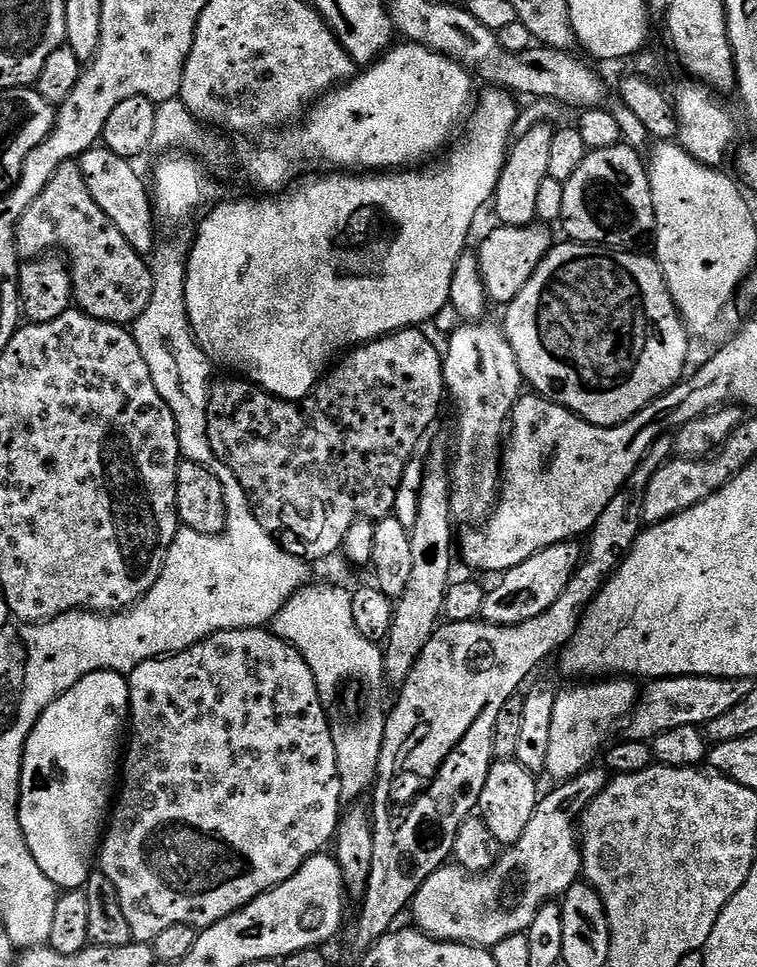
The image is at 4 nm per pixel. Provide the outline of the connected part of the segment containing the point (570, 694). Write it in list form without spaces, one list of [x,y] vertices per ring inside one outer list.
[[[608,678],[605,684],[600,682],[580,682],[577,688],[568,688],[557,691],[554,702],[554,716],[550,718],[550,742],[546,750],[546,764],[544,772],[552,775],[556,782],[572,780],[583,772],[585,768],[597,759],[598,753],[609,743],[608,735],[616,728],[620,719],[627,717],[635,709],[638,703],[638,688],[635,688],[633,681],[628,678]]]

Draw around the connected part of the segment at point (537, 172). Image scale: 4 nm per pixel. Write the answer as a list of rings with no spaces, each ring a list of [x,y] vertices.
[[[536,124],[529,132],[524,132],[521,136],[519,133],[518,139],[509,147],[494,197],[494,209],[496,208],[496,216],[500,219],[497,221],[501,225],[521,228],[536,220],[538,190],[542,190],[542,182],[550,179],[548,171],[553,131],[553,125]]]

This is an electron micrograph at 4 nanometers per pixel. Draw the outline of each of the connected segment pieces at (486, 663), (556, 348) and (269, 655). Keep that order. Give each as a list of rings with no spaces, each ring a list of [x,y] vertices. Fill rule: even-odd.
[[[671,435],[659,436],[652,443],[634,474],[630,474],[623,488],[612,495],[610,506],[598,514],[598,522],[594,522],[592,531],[587,533],[588,548],[586,544],[578,570],[550,610],[513,627],[488,624],[477,618],[470,622],[446,622],[432,633],[419,652],[406,682],[401,685],[393,710],[391,707],[385,717],[379,770],[372,786],[374,796],[370,799],[373,817],[391,821],[394,782],[401,774],[407,771],[425,780],[432,779],[482,710],[497,715],[509,698],[517,695],[519,687],[535,668],[572,639],[584,609],[616,571],[618,557],[627,556],[640,536],[646,486],[650,486],[650,478],[654,478],[656,471],[673,456],[674,440]]]
[[[557,243],[549,250],[538,270],[534,270],[534,278],[530,278],[530,282],[526,282],[526,286],[522,286],[522,290],[514,297],[512,303],[507,305],[505,312],[508,313],[505,314],[504,320],[502,319],[502,327],[518,358],[520,373],[523,374],[533,393],[569,408],[575,416],[581,416],[587,424],[596,424],[599,428],[613,428],[616,424],[626,422],[631,416],[641,412],[651,400],[656,400],[662,393],[670,391],[675,384],[685,379],[684,367],[688,364],[690,334],[680,317],[680,312],[676,309],[672,295],[668,293],[668,284],[664,280],[660,263],[651,255],[639,256],[638,253],[632,252],[636,250],[613,250],[594,244],[563,243]]]
[[[267,627],[231,628],[225,632],[215,632],[213,636],[172,656],[142,662],[142,666],[130,673],[127,682],[130,735],[122,756],[124,789],[121,792],[119,789],[106,824],[98,853],[98,868],[106,874],[106,878],[110,878],[110,882],[114,882],[114,890],[118,890],[118,902],[122,902],[126,922],[130,922],[133,941],[151,944],[169,926],[189,924],[197,930],[209,928],[222,918],[245,908],[254,902],[254,898],[286,882],[311,856],[323,853],[327,849],[324,847],[333,843],[336,827],[340,825],[342,793],[338,754],[334,750],[332,737],[333,721],[328,720],[328,712],[324,709],[327,708],[326,702],[320,696],[314,674],[310,674],[306,658],[302,658],[294,646],[278,638]]]

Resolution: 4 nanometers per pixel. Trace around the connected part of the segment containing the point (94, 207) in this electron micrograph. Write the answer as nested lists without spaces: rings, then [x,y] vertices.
[[[67,160],[62,166],[58,166],[58,170],[54,170],[54,178],[50,178],[50,182],[46,182],[46,190],[42,190],[42,194],[38,194],[34,202],[30,202],[16,227],[16,253],[21,261],[38,260],[57,250],[63,253],[68,267],[72,269],[72,295],[79,311],[102,322],[131,326],[136,323],[142,310],[150,306],[150,298],[154,294],[154,278],[149,261],[138,255],[118,231],[118,226],[114,226],[114,222],[110,222],[106,214],[102,214],[98,202],[94,202],[90,189],[86,187],[86,178],[82,176],[76,160]]]

